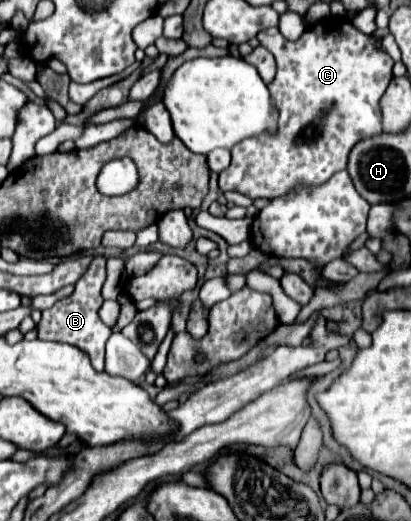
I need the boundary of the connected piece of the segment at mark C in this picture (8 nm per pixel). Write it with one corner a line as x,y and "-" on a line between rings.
330,16
312,24
302,34
302,40
286,40
278,28
268,28
258,34
258,40
276,58
276,78
268,84
270,96
280,112
278,132
274,136
252,136
238,142
232,150
232,164
220,176
222,192
234,190
250,198
278,198
304,186
322,186
330,176
346,170
348,156
354,144
382,134
380,100
392,80
394,60
380,48
372,36
358,32
346,18

